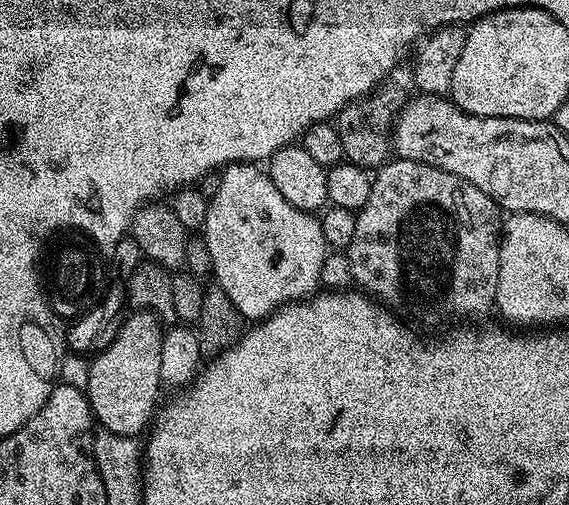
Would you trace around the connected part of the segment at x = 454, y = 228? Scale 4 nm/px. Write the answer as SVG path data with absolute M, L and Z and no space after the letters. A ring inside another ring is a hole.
M398 158L388 159L374 173L369 198L365 206L359 209L355 218L353 242L345 250L351 267L351 278L358 291L368 295L372 300L390 308L392 312L408 321L416 320L427 328L439 328L450 320L463 320L459 322L475 322L478 316L495 308L495 295L497 294L497 266L499 265L499 230L501 227L501 212L494 200L491 200L473 182L465 182L465 178L457 178L457 174L449 174L449 170L441 170L437 166L429 166L425 162L413 162Z

